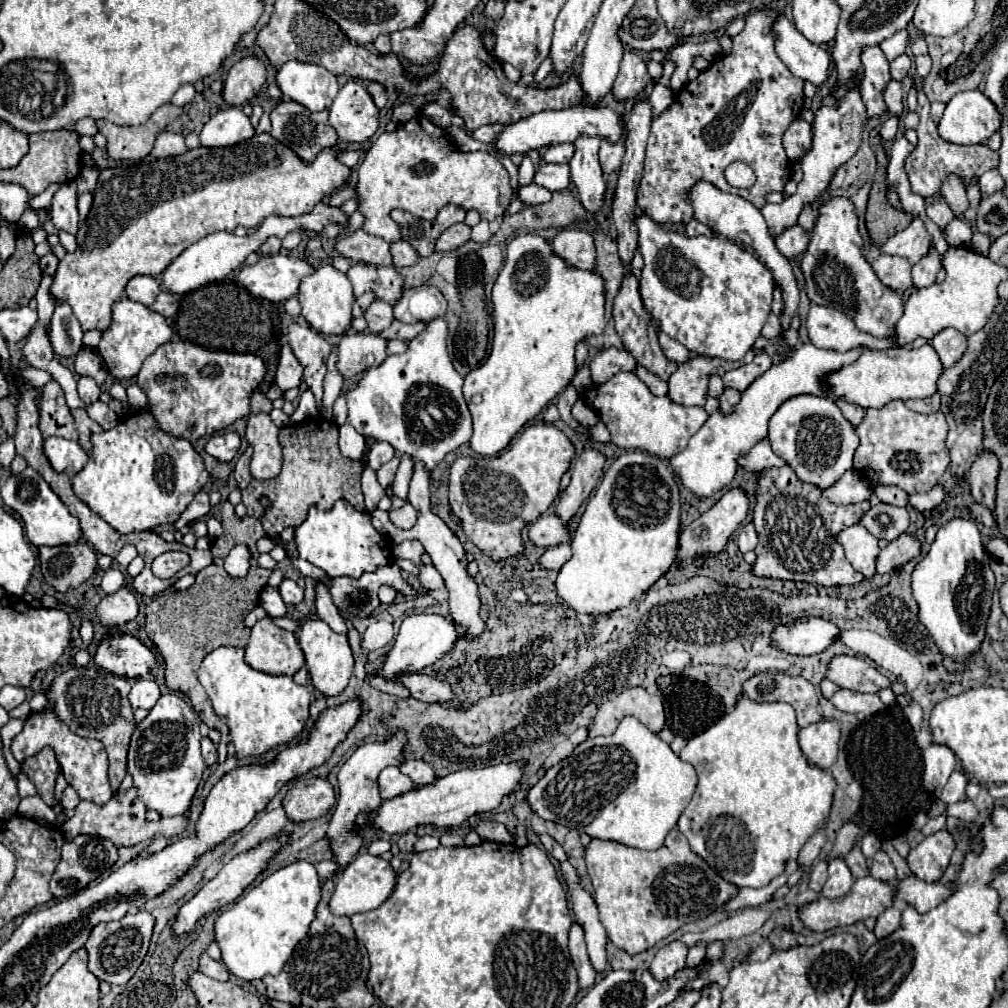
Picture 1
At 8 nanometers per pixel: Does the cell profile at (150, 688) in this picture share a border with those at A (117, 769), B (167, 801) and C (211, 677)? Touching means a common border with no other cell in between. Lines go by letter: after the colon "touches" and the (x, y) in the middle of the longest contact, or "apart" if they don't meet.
A: touches (128, 697)
B: touches (155, 702)
C: apart

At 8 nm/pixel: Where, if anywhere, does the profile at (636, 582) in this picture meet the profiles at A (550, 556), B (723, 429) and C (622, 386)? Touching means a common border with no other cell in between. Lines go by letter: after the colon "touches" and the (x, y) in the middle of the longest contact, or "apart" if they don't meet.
A: touches (568, 559)
B: touches (673, 471)
C: touches (651, 454)

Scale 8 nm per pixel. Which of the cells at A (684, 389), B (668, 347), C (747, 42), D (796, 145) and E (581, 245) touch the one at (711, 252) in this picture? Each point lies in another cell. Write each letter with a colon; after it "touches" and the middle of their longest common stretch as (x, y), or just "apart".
A: touches (727, 360)
B: touches (675, 340)
C: touches (651, 218)
D: apart
E: apart

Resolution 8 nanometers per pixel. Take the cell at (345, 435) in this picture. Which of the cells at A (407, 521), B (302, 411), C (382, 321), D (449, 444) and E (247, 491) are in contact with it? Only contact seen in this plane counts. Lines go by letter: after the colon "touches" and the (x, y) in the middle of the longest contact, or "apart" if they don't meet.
A: apart
B: apart
C: apart
D: touches (354, 429)
E: touches (338, 445)

